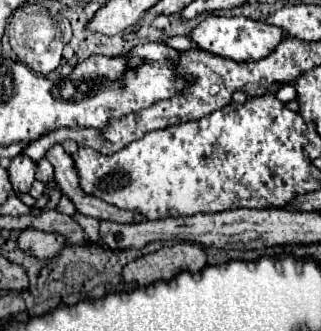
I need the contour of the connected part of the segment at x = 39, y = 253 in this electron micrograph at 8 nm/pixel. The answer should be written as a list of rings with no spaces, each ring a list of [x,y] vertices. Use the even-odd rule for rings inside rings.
[[[24,229],[18,237],[18,247],[36,259],[54,259],[64,249],[66,239],[58,233],[46,233],[40,229]]]

